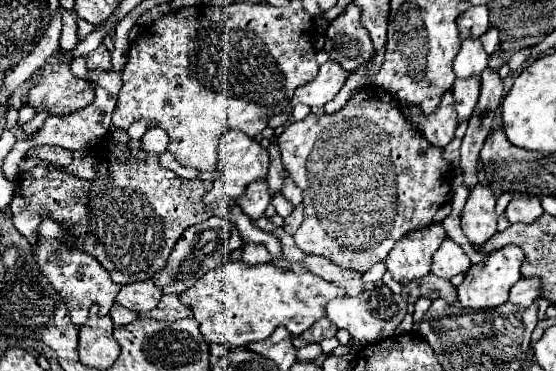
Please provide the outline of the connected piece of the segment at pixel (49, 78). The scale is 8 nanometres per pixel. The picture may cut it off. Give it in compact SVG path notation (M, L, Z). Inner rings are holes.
M55 53L45 67L35 71L39 81L29 93L29 105L37 111L49 109L53 115L67 115L93 101L95 89L91 89L89 81L77 79L69 63L71 61L61 61L59 53Z

